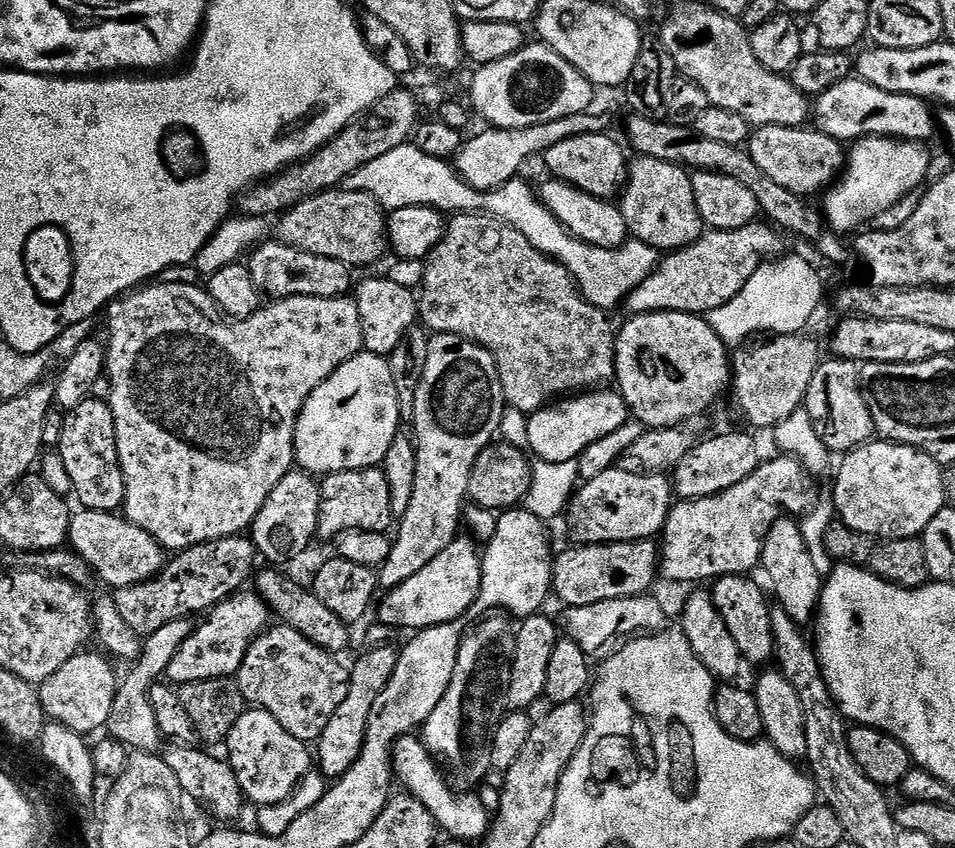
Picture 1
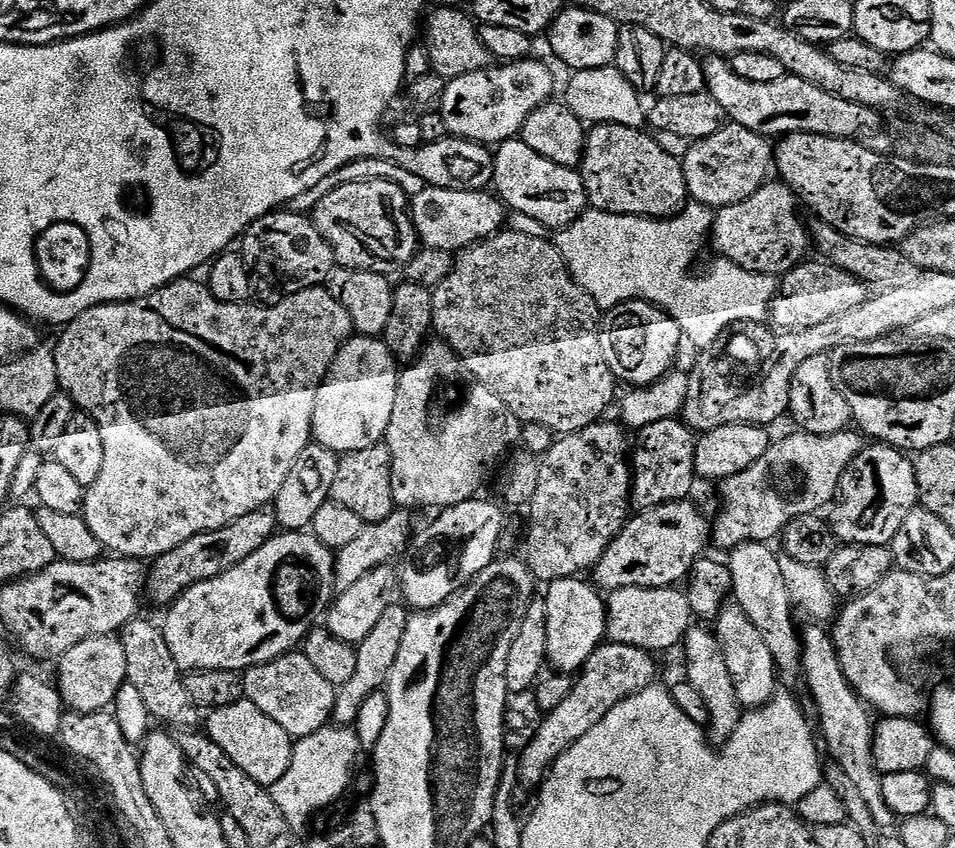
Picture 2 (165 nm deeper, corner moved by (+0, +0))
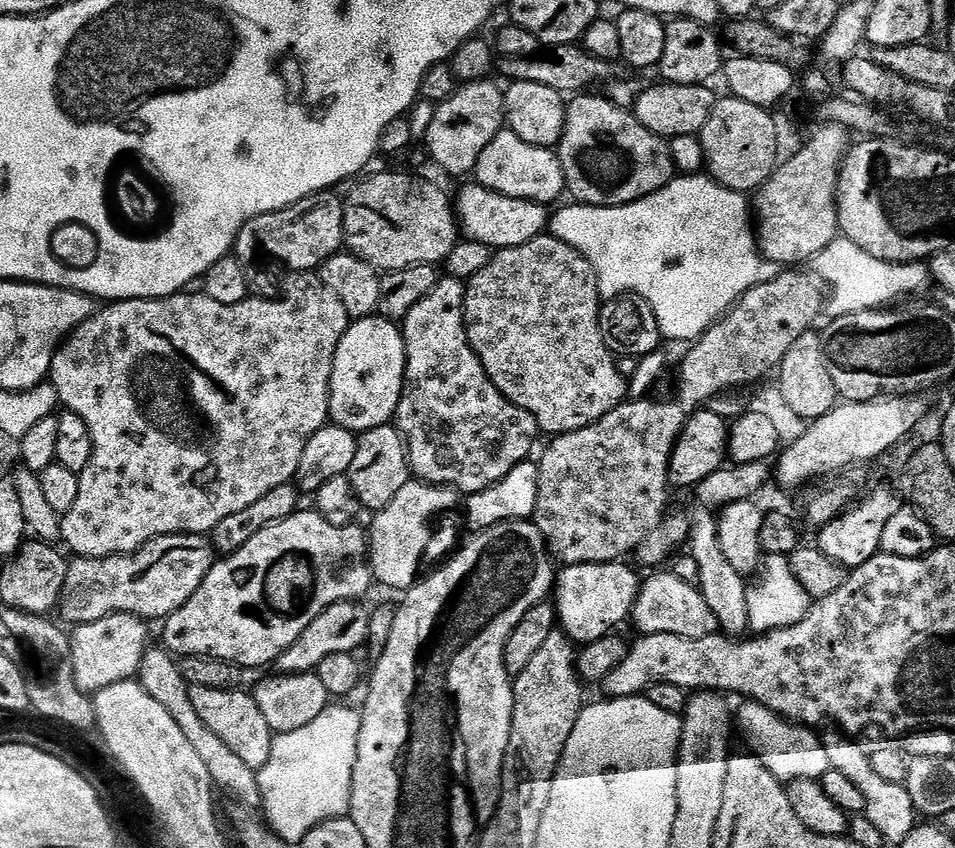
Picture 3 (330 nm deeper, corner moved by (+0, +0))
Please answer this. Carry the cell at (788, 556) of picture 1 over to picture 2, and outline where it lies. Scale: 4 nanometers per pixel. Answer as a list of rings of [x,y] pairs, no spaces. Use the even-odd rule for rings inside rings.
[[[808,626],[800,637],[800,657],[804,667],[802,676],[808,679],[808,688],[816,702],[816,712],[820,715],[820,724],[824,730],[824,738],[833,756],[835,765],[854,782],[854,790],[862,794],[862,802],[870,806],[870,814],[876,822],[877,829],[888,830],[898,817],[886,806],[886,798],[882,798],[881,774],[876,769],[874,750],[872,749],[873,713],[860,695],[853,690],[846,674],[842,670],[842,662],[838,658],[838,650],[832,641],[832,633],[824,626]]]

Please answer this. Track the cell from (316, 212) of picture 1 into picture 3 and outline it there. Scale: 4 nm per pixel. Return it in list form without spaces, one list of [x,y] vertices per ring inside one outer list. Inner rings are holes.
[[[376,172],[369,180],[361,179],[344,201],[344,244],[351,255],[362,258],[381,273],[397,272],[415,264],[439,265],[458,243],[456,209],[450,196],[436,184],[404,172]]]

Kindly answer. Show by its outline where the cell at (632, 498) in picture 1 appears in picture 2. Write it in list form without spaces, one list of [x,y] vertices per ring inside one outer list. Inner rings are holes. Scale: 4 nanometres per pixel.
[[[675,418],[654,422],[638,432],[640,441],[635,441],[630,456],[633,470],[631,507],[636,510],[654,508],[659,504],[671,504],[674,500],[686,500],[693,494],[692,487],[698,484],[696,474],[697,433],[683,419]]]

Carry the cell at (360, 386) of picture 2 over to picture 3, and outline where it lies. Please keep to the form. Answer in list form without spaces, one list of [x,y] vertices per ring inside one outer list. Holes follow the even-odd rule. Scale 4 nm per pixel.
[[[379,314],[352,320],[334,354],[332,389],[328,395],[331,423],[357,434],[389,423],[395,417],[404,389],[405,370],[404,334],[397,321]]]

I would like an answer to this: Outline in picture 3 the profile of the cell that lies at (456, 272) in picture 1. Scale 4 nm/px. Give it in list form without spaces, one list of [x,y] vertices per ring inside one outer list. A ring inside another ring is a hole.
[[[541,234],[535,236],[530,242],[513,248],[501,248],[491,257],[488,265],[478,270],[471,279],[467,281],[464,290],[464,325],[468,331],[468,341],[474,350],[474,354],[482,362],[490,382],[494,382],[496,389],[514,406],[526,410],[536,420],[536,427],[541,433],[559,434],[562,432],[576,432],[579,428],[585,428],[593,424],[598,418],[610,414],[623,404],[628,395],[628,380],[625,373],[620,373],[617,357],[602,342],[602,330],[600,329],[600,306],[602,297],[600,287],[596,281],[594,270],[590,262],[578,250],[574,250],[566,242],[562,242],[557,236]]]

